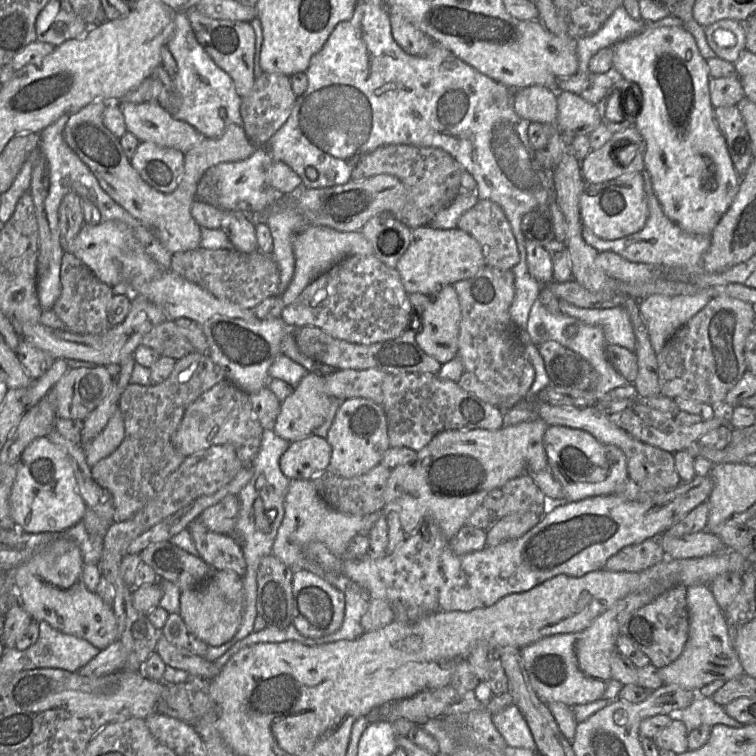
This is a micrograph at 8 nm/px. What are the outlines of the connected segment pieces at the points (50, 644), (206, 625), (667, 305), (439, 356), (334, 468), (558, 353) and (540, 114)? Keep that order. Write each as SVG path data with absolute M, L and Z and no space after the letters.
M39 622L39 637L37 641L26 650L17 648L5 649L2 655L2 674L10 674L25 670L55 668L68 672L77 672L99 654L100 649L90 642L73 635L65 634L53 628L47 622Z
M215 571L202 585L184 590L180 596L180 612L189 631L208 646L218 647L230 641L239 630L244 609L242 578L232 571Z
M651 295L639 302L639 313L646 322L651 346L655 353L667 340L712 299L709 295Z
M446 285L428 296L421 329L416 341L421 349L441 365L458 352L461 308L453 285Z
M362 397L345 400L337 411L326 439L332 447L329 471L344 478L369 472L381 463L390 448L387 417L383 407Z
M552 340L540 344L538 349L550 385L582 391L593 390L597 385L597 372L580 355Z
M539 85L515 89L513 107L525 120L538 123L556 123L558 104L556 91Z

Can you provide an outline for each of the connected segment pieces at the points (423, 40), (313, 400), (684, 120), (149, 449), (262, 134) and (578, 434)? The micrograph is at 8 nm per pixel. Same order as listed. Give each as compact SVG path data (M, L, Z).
M389 12L391 32L394 41L409 55L425 56L434 42L411 22L396 12Z
M307 373L292 394L281 402L274 433L290 443L302 441L321 426L331 405L325 392L325 376Z
M679 24L643 29L616 43L612 50L612 67L640 89L640 109L635 115L633 126L645 142L644 169L651 176L653 191L664 214L691 234L710 236L732 205L741 178L734 168L726 139L714 117L707 60L701 56L693 35Z
M195 351L176 360L171 375L164 382L148 386L130 383L126 387L118 404L118 409L124 419L124 439L112 454L91 467L93 479L113 499L114 523L127 521L144 508L162 490L167 478L184 462L186 457L174 446L172 437L179 427L186 409L200 395L226 379L224 370L213 362L208 353L202 354Z
M262 73L254 81L250 92L242 98L240 114L247 138L256 146L266 145L288 120L296 98L289 76L281 73Z
M549 425L543 443L548 469L562 487L563 502L614 494L629 479L624 452L617 446L600 443L586 431Z

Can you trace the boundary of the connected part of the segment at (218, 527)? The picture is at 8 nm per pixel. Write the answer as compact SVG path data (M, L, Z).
M229 495L219 503L206 509L197 519L209 531L233 536L239 506L238 496Z

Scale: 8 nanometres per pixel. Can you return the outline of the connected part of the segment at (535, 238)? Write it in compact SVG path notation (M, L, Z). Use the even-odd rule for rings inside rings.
M549 205L538 206L526 213L521 221L521 231L526 240L543 247L554 240L555 233Z

